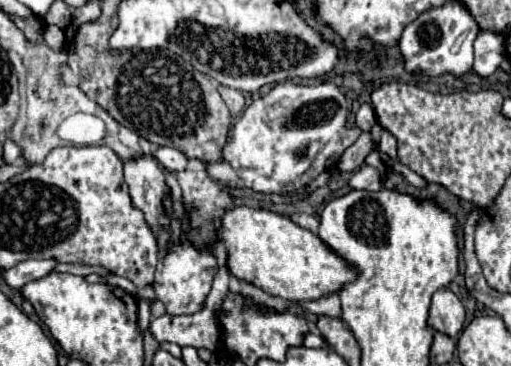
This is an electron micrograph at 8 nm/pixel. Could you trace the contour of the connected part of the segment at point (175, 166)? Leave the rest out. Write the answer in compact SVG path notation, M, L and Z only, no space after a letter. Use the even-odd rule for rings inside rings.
M158 147L154 157L162 163L162 167L166 171L184 171L186 169L186 155L182 155L182 151L174 149L174 147Z

